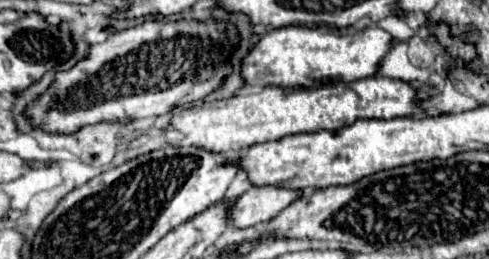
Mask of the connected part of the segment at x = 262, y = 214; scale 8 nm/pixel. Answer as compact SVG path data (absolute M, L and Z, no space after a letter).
M250 187L230 207L232 225L244 229L270 221L272 217L276 217L276 213L280 213L280 209L288 207L298 195L300 191L284 187Z

